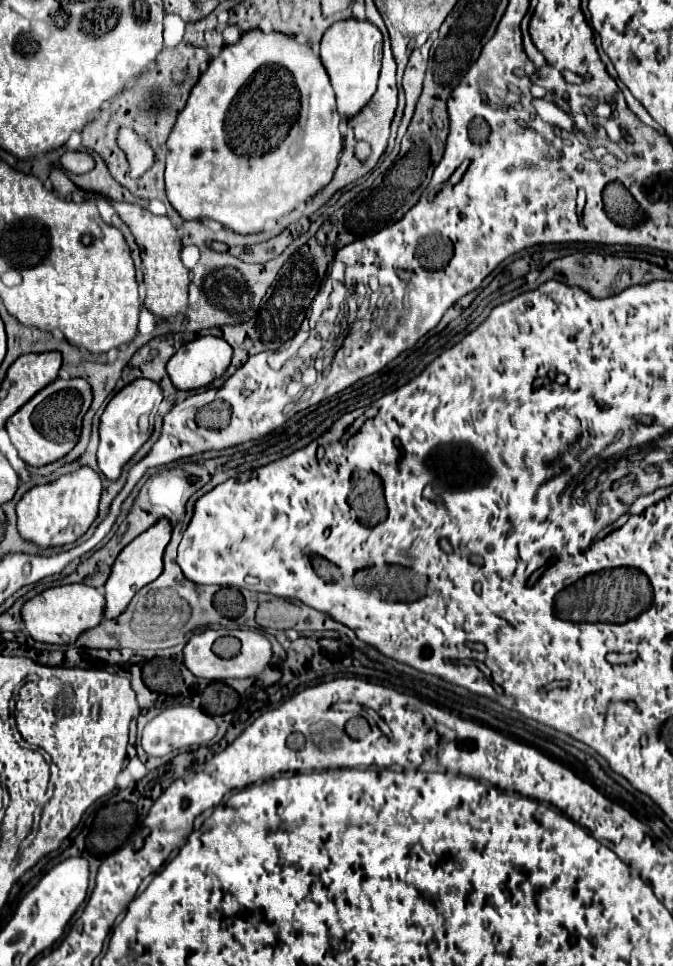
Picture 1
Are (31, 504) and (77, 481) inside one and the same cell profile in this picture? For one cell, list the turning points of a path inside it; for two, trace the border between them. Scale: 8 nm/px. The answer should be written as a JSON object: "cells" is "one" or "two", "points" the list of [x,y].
{"cells":"one","points":[[53,493]]}

